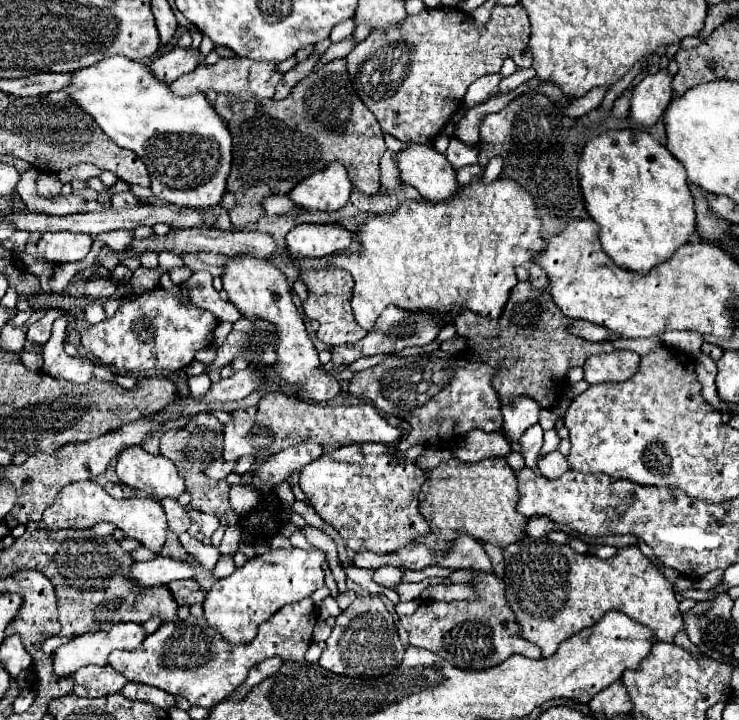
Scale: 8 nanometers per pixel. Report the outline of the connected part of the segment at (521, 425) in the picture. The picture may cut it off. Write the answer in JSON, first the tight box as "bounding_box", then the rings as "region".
{"bounding_box":[502,396,540,440],"region":[[[528,396],[514,398],[510,404],[502,406],[502,416],[504,416],[504,432],[510,434],[512,440],[518,440],[526,428],[538,422],[540,416],[540,404],[530,400]]]}

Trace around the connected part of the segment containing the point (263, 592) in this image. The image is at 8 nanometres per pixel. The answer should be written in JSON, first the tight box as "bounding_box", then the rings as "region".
{"bounding_box":[204,548,326,644],"region":[[[280,548],[280,550],[270,550],[262,556],[254,556],[242,568],[236,568],[230,576],[216,580],[212,590],[206,594],[204,616],[206,616],[208,624],[214,626],[228,642],[232,642],[232,644],[250,642],[256,636],[258,626],[262,622],[266,622],[276,610],[280,610],[284,604],[292,604],[302,598],[308,598],[314,590],[324,586],[324,568],[322,568],[324,562],[326,562],[326,554],[316,548],[312,548],[312,550]]]}

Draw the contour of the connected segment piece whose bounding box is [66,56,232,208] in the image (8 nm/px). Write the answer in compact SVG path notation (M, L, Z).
M124 56L104 58L94 66L76 70L66 92L94 116L110 140L138 154L148 168L150 190L158 200L208 208L226 194L232 168L230 130L202 92L186 98L176 96L164 80L156 80L148 64Z

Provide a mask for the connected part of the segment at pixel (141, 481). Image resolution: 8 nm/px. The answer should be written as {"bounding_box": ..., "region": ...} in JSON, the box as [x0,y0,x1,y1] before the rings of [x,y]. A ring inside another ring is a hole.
{"bounding_box":[116,446,184,498],"region":[[[126,446],[118,452],[116,474],[122,484],[156,498],[178,498],[184,492],[184,480],[176,464],[162,454],[148,454],[142,446]]]}

